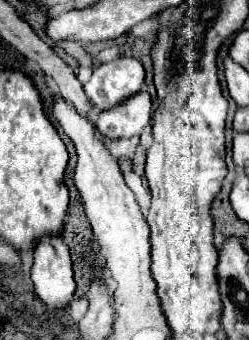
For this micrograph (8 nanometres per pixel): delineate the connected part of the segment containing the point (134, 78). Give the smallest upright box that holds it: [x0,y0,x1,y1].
[83,56,145,110]

